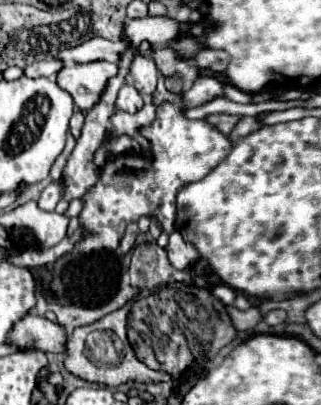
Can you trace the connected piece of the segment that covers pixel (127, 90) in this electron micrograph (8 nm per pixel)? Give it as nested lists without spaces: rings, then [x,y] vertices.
[[[126,83],[118,93],[116,107],[122,109],[122,111],[128,111],[128,113],[136,113],[144,107],[144,99],[140,97],[140,93],[130,83]]]

